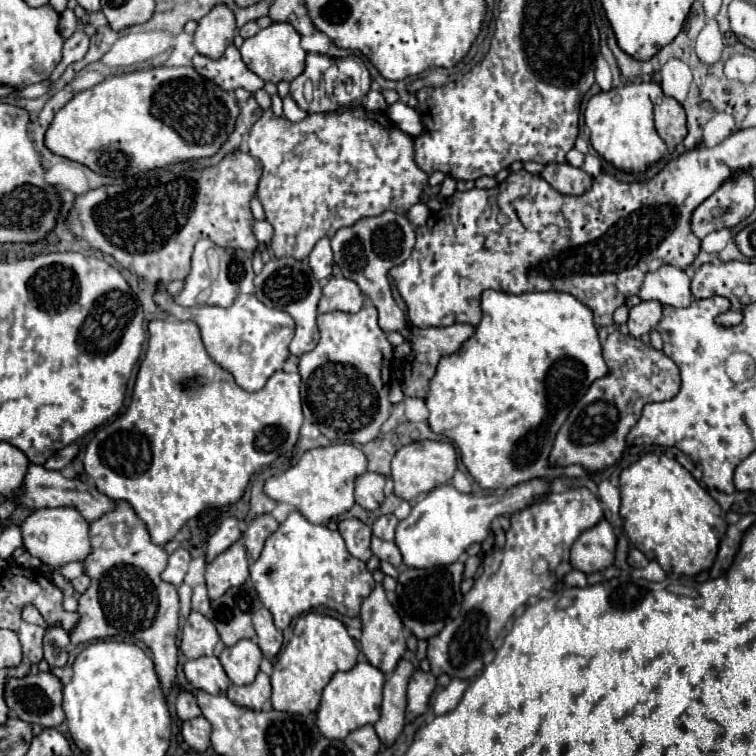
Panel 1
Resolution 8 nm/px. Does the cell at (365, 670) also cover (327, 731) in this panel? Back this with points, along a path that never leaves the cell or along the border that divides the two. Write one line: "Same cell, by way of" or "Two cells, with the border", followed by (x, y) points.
Same cell, by way of (349, 687), (328, 727)

